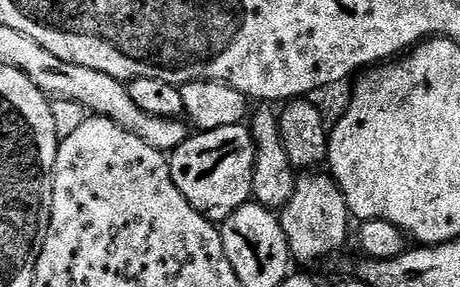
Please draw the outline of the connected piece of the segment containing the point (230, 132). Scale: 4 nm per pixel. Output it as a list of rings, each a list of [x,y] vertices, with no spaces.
[[[246,123],[221,126],[221,130],[196,131],[177,150],[170,153],[171,177],[189,202],[207,220],[222,222],[233,210],[252,199],[253,170],[255,169],[255,143]]]

